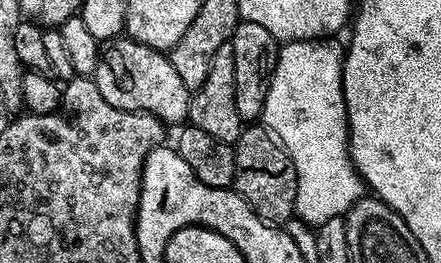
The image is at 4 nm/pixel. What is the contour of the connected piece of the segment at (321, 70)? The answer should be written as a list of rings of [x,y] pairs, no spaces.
[[[325,38],[323,40],[289,40],[281,43],[276,56],[276,68],[272,72],[272,79],[268,83],[268,93],[264,103],[264,114],[262,123],[265,128],[272,131],[273,136],[280,141],[280,144],[288,152],[288,157],[294,162],[294,170],[298,178],[298,190],[296,191],[296,211],[302,223],[311,226],[319,226],[322,222],[330,222],[330,218],[339,216],[347,217],[348,211],[354,207],[357,200],[363,200],[366,196],[366,185],[360,179],[359,172],[352,164],[352,155],[348,153],[348,107],[344,101],[344,54],[346,51],[343,43],[339,44],[339,39]]]

